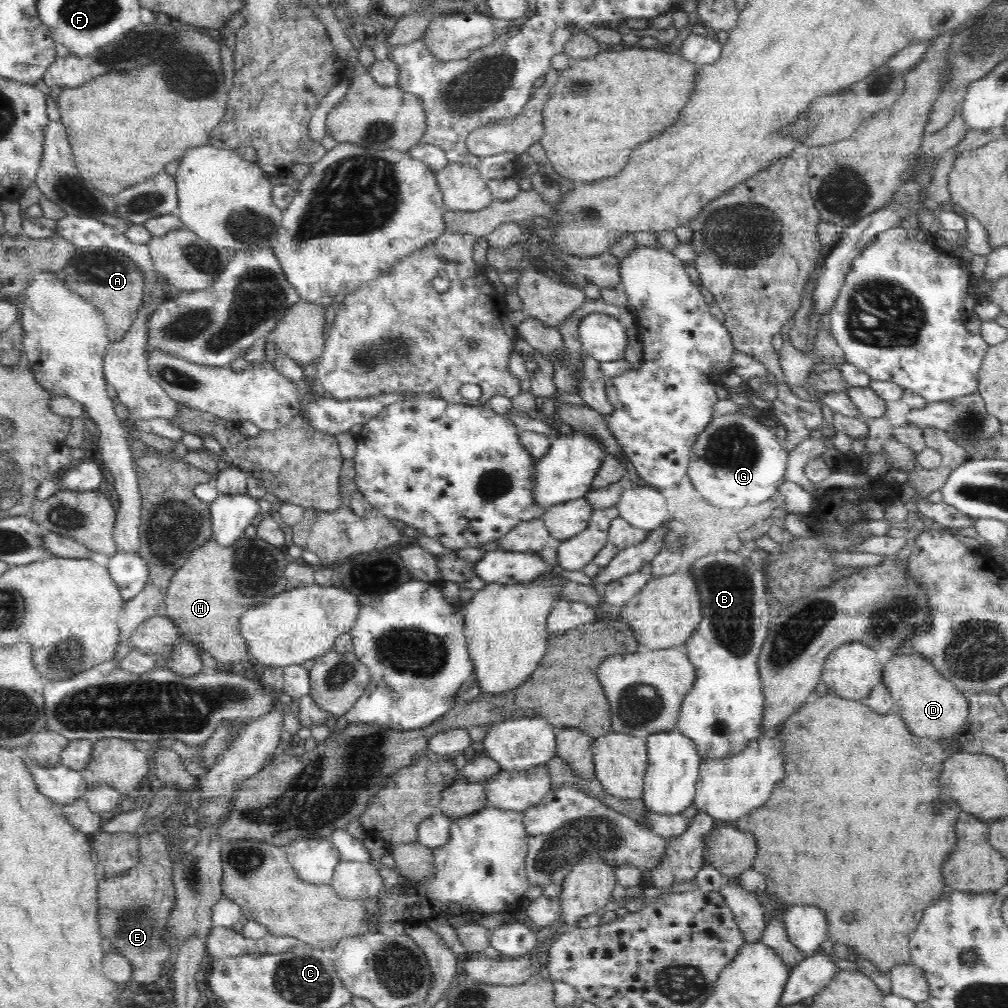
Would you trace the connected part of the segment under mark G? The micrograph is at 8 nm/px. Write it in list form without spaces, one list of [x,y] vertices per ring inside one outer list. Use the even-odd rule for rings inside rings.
[[[732,409],[728,414],[714,416],[708,426],[697,436],[690,455],[687,475],[692,484],[702,496],[718,508],[742,508],[743,506],[758,505],[771,496],[778,494],[778,486],[785,481],[787,458],[789,454],[779,444],[779,439],[773,433],[771,426],[743,413]]]

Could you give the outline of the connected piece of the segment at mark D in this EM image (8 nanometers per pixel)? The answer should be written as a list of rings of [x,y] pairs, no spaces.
[[[917,653],[908,656],[900,654],[883,662],[882,683],[892,695],[894,712],[904,720],[912,734],[939,740],[944,736],[954,736],[963,728],[969,716],[968,699],[930,661]]]

